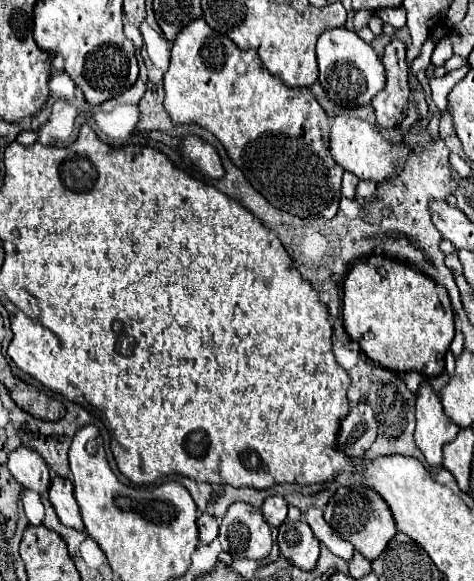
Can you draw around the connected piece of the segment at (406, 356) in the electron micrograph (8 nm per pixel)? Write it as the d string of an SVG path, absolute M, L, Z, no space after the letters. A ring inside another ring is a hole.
M370 255L350 267L342 289L344 329L374 363L398 373L418 371L428 379L444 371L444 355L454 339L454 313L444 287L416 267Z

